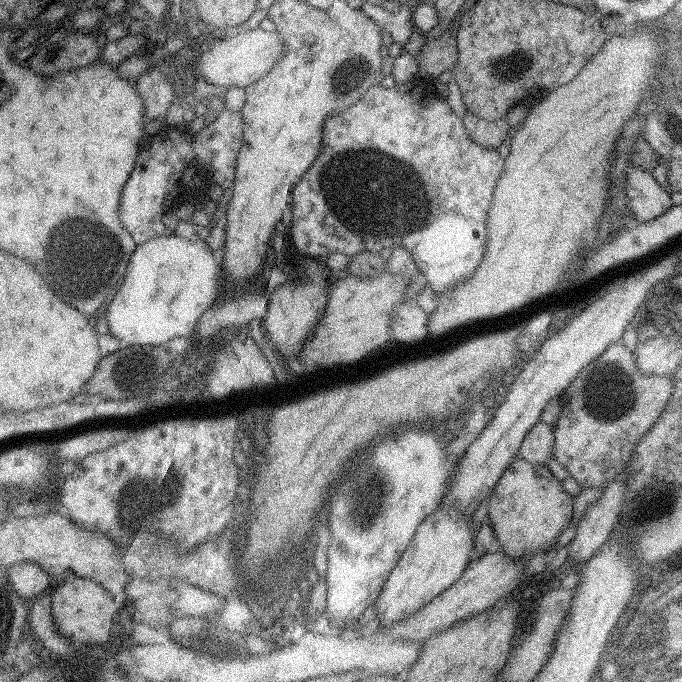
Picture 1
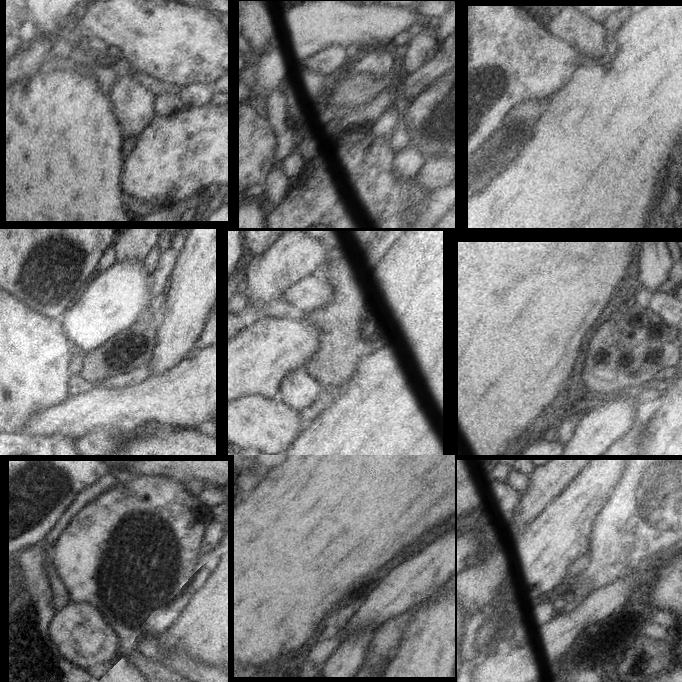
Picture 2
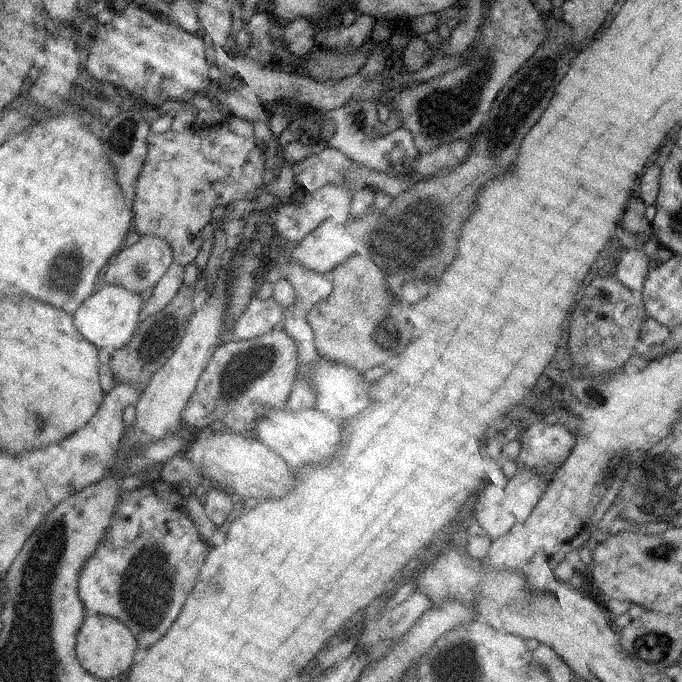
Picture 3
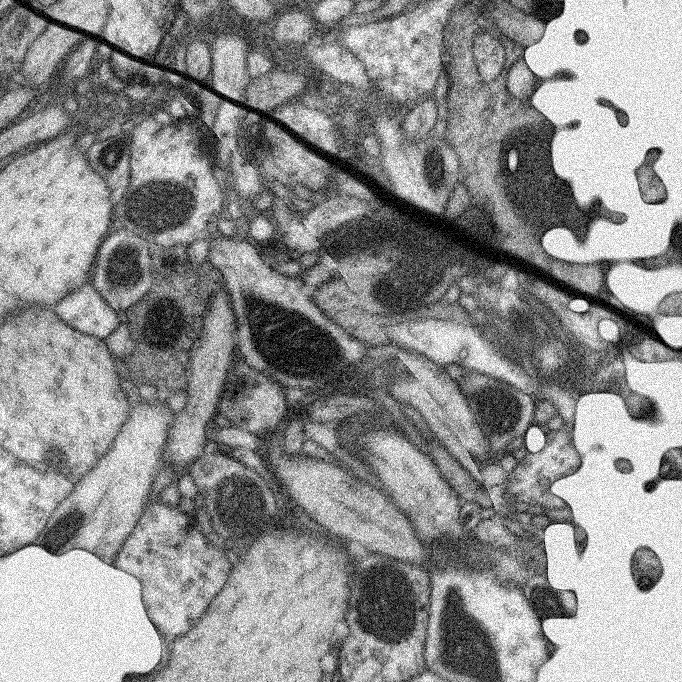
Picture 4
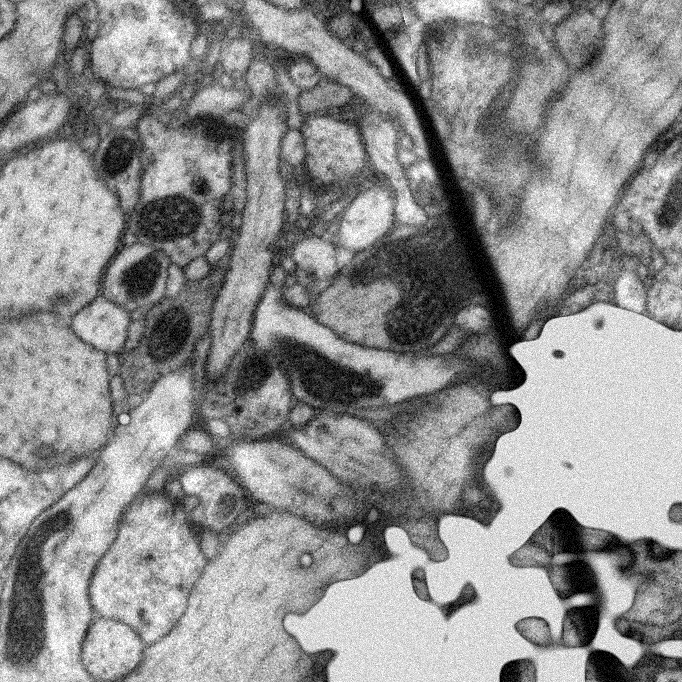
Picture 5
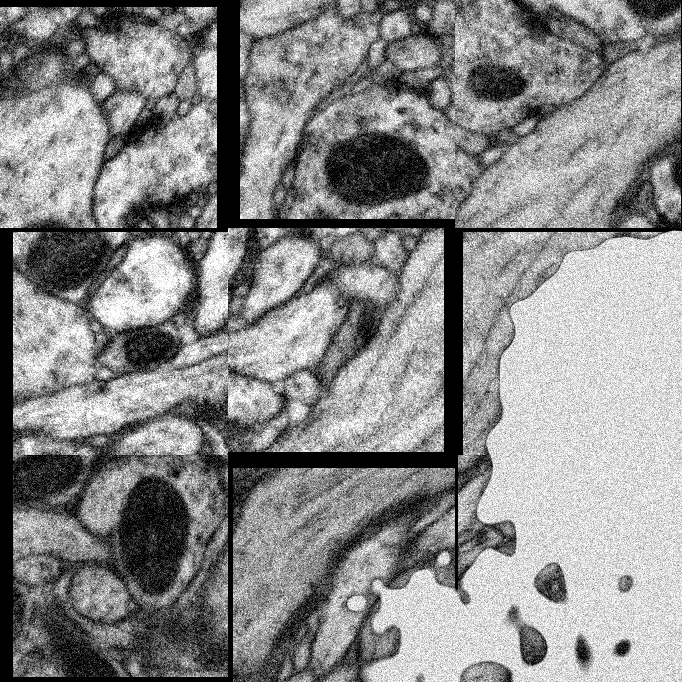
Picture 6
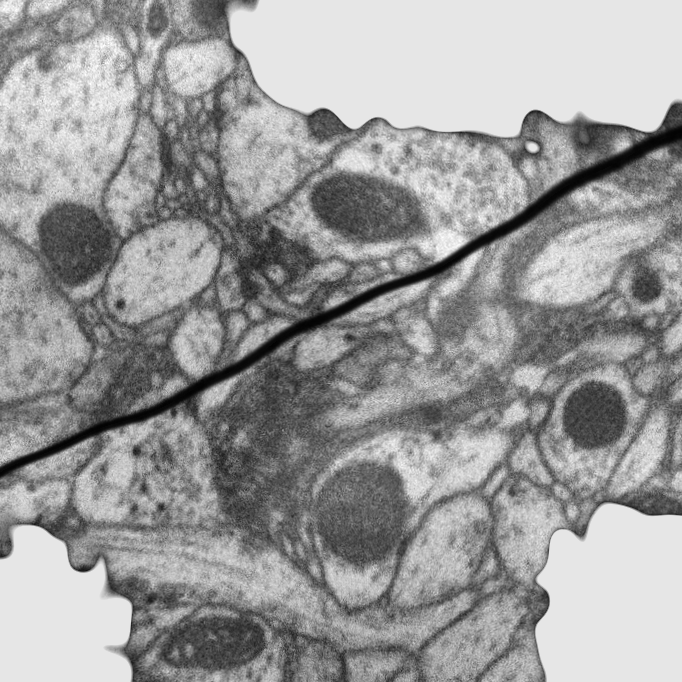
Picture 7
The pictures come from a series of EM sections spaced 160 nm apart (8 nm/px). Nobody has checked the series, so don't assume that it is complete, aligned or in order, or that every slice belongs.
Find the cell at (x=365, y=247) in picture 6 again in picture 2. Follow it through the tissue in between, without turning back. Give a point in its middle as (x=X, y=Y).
(x=361, y=323)

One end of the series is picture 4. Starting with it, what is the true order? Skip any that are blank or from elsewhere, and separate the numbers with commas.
4, 5, 3, 2, 6, 1, 7

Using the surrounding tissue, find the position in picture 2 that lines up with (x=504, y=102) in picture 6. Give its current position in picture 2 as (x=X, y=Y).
(x=493, y=105)

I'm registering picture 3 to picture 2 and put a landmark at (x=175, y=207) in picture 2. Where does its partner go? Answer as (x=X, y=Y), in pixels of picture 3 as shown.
(x=181, y=217)

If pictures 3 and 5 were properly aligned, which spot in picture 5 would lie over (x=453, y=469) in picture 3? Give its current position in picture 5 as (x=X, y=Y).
(x=477, y=458)

